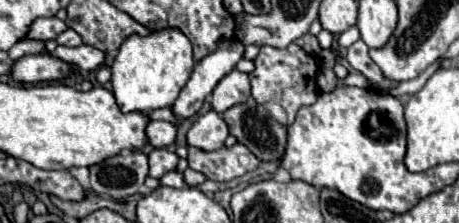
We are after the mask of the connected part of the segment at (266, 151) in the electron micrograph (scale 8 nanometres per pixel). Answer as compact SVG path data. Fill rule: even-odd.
M289 44L279 50L273 46L261 46L259 56L255 58L255 70L249 74L251 96L247 102L229 108L223 118L229 124L231 134L239 144L247 146L261 162L279 162L281 152L285 150L285 128L295 118L297 110L305 104L317 100L315 76L319 64L313 56L305 54L301 46Z

